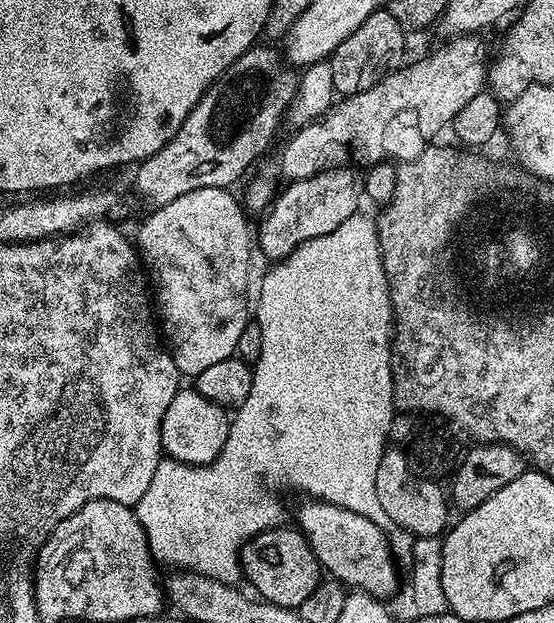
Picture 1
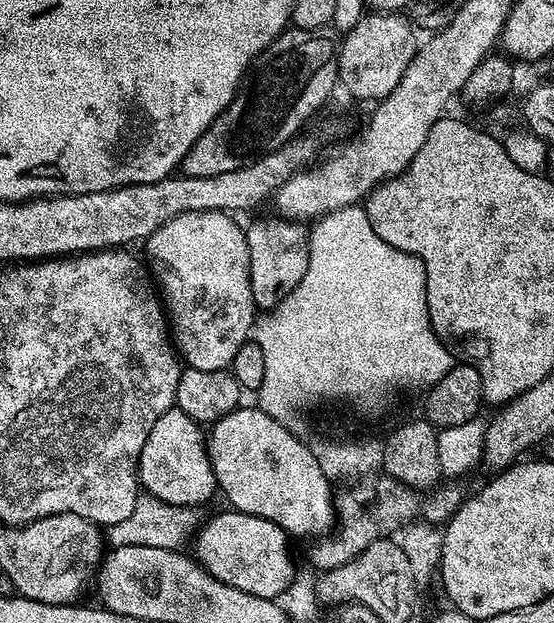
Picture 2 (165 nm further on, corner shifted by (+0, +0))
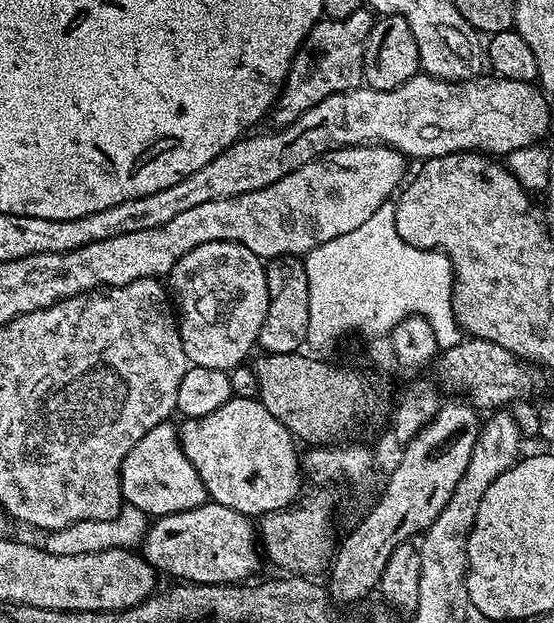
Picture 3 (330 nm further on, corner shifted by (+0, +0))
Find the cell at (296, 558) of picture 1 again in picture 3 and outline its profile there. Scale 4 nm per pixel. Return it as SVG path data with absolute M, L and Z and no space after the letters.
M205 502L194 510L186 510L178 514L161 516L153 519L144 535L142 555L153 568L173 572L180 582L193 584L239 584L247 581L260 568L262 552L258 547L258 532L253 521L243 516L238 510L230 510L230 506L222 506L215 502Z

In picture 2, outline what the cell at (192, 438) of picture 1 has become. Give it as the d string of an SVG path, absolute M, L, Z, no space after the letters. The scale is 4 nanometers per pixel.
M175 406L154 422L150 438L146 438L146 446L142 446L138 475L141 489L147 495L183 508L199 509L200 504L218 492L216 475L208 457L205 429Z

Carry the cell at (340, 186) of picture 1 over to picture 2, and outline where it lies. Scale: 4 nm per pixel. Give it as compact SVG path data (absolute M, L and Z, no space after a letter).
M285 218L256 220L247 225L248 253L250 254L250 286L257 309L271 310L281 304L302 282L308 265L309 229L303 223Z

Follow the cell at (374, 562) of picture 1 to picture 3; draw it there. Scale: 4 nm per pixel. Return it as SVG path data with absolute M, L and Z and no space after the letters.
M233 396L227 400L214 414L206 414L203 418L187 418L179 425L180 445L190 458L194 470L198 470L198 478L206 486L209 497L222 506L230 506L230 510L238 510L243 516L259 518L267 512L277 512L287 508L301 495L300 476L302 480L302 456L296 447L297 441L291 432L262 406L259 399Z

